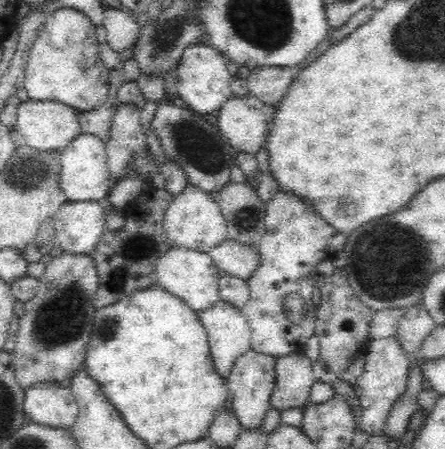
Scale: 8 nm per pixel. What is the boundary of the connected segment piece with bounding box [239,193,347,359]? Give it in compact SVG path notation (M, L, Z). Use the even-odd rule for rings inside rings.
M275 194L266 206L264 230L255 247L256 270L245 281L250 299L244 307L239 308L251 331L249 352L276 359L308 350L314 330L314 318L308 311L314 290L314 276L320 267L326 267L330 260L344 250L346 240L347 235L310 214L303 204ZM293 295L303 302L302 312L297 314L298 320L293 318L293 306L289 304L289 298Z

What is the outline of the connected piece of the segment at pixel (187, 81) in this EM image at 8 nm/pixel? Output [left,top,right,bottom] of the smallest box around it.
[177,45,232,112]

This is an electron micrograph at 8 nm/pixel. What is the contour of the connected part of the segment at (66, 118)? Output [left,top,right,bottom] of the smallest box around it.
[15,101,83,152]

